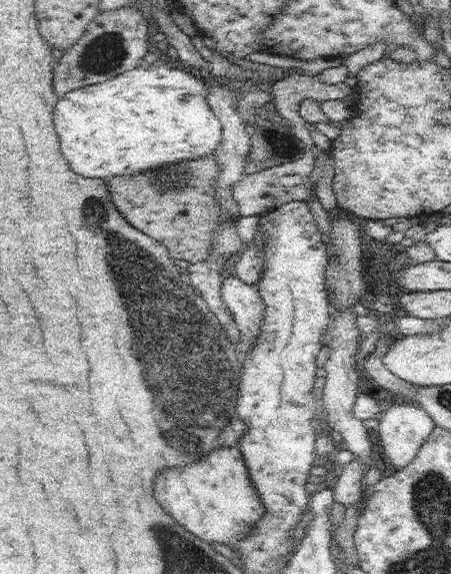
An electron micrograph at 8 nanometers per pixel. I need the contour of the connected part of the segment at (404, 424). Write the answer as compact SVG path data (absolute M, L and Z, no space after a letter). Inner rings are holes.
M406 401L393 403L387 411L379 415L379 426L374 434L380 456L387 456L397 471L407 467L415 459L419 448L433 431L435 419L429 417L424 409L416 403L409 405Z

